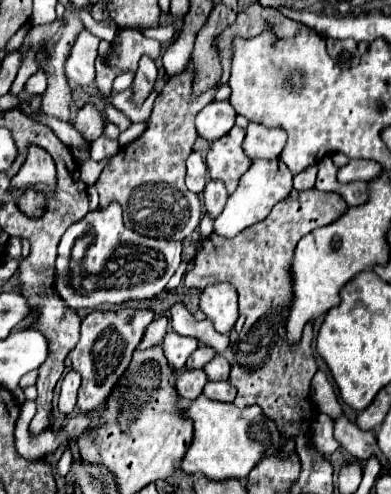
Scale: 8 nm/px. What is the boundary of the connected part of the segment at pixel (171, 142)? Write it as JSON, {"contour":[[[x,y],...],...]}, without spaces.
{"contour":[[[192,69],[174,75],[166,81],[162,93],[154,101],[154,109],[146,131],[130,145],[122,147],[118,155],[104,167],[96,181],[100,205],[106,207],[110,201],[118,201],[124,209],[126,227],[140,235],[168,241],[182,241],[200,223],[202,201],[198,193],[186,189],[186,159],[192,153],[196,133],[196,115],[214,99],[208,91],[198,99],[192,97]]]}

